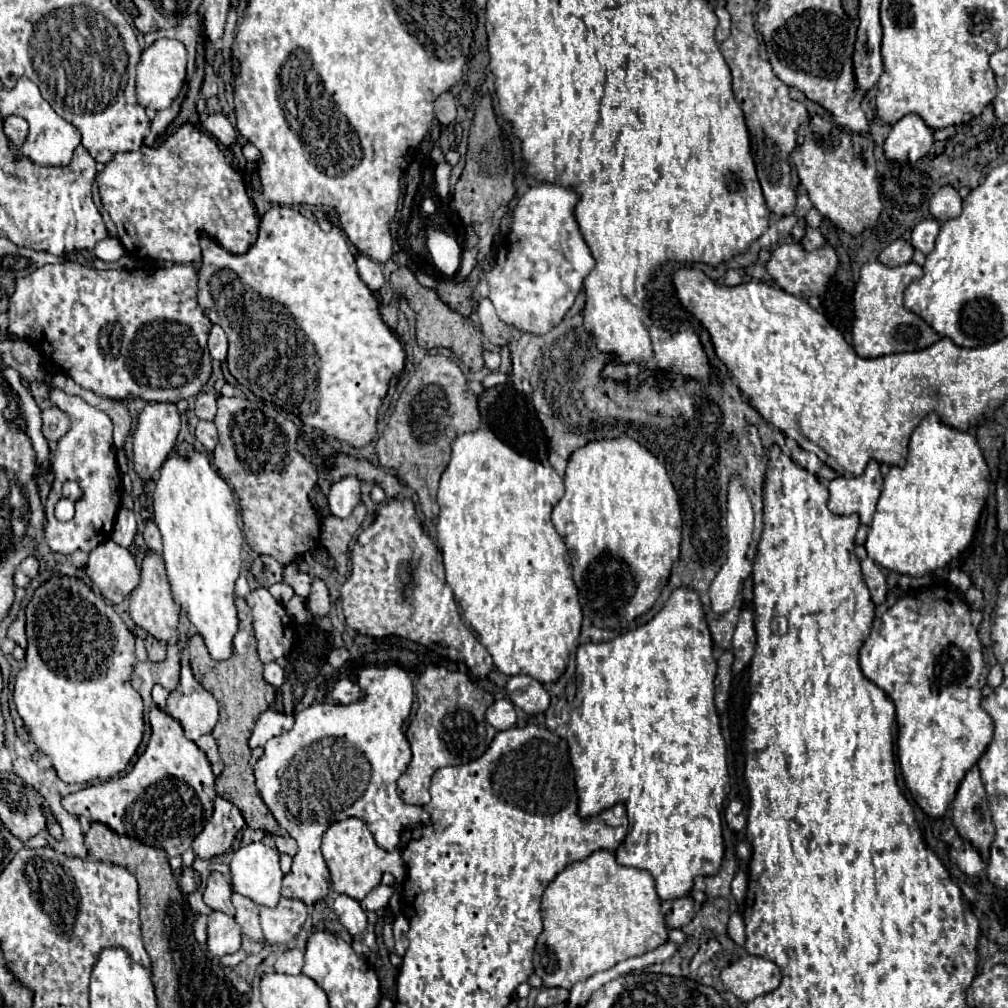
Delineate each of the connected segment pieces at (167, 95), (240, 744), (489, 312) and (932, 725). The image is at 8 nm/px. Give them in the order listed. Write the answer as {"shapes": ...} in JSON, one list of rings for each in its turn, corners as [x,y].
{"shapes":[[[[172,28],[163,29],[164,37],[156,40],[152,46],[148,46],[142,52],[142,60],[136,66],[136,98],[150,112],[158,112],[158,110],[168,108],[174,102],[174,98],[178,96],[178,92],[182,90],[182,86],[187,80],[187,50],[182,42],[167,38],[170,37],[166,36],[168,30],[172,30]]],[[[236,598],[236,608],[240,614],[240,630],[236,636],[236,648],[232,652],[230,660],[224,662],[214,662],[206,650],[204,640],[196,634],[188,642],[188,652],[190,652],[190,664],[194,678],[218,700],[220,706],[220,720],[214,728],[214,738],[218,744],[220,758],[224,762],[222,774],[216,778],[216,794],[230,800],[244,816],[246,824],[256,830],[270,832],[272,836],[278,834],[280,826],[266,808],[264,800],[258,794],[258,788],[254,784],[254,774],[248,770],[250,766],[250,746],[248,738],[252,734],[252,726],[256,718],[268,710],[268,706],[274,702],[274,686],[270,686],[264,676],[262,676],[262,662],[256,652],[256,640],[254,640],[254,628],[252,628],[252,612],[246,604],[244,598]]],[[[488,298],[480,300],[478,304],[478,318],[480,318],[480,326],[482,326],[482,334],[496,346],[506,346],[510,340],[512,340],[512,334],[510,334],[510,326],[504,324],[492,302]]],[[[934,588],[916,596],[900,598],[890,610],[874,620],[872,632],[860,648],[860,668],[864,676],[884,690],[896,706],[896,754],[914,802],[926,812],[926,816],[934,820],[944,818],[956,796],[958,784],[984,754],[994,734],[992,718],[980,706],[980,690],[986,684],[988,668],[984,664],[980,638],[970,622],[970,606],[962,596],[948,588]]]]}

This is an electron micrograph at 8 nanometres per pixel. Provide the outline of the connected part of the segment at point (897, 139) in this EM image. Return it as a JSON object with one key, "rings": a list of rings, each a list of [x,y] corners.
{"rings":[[[908,114],[892,126],[884,142],[884,156],[888,160],[916,162],[928,154],[932,144],[932,128],[928,128],[920,116]]]}

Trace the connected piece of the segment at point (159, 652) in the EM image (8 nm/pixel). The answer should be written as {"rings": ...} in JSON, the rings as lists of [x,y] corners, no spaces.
{"rings":[[[146,636],[144,638],[144,644],[146,644],[146,652],[148,652],[148,658],[152,662],[160,662],[166,658],[166,644],[156,640],[154,636]]]}

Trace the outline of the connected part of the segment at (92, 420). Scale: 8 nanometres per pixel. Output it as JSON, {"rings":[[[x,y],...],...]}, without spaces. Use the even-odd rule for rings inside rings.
{"rings":[[[50,388],[50,400],[54,406],[64,410],[72,424],[70,430],[58,440],[56,454],[52,456],[54,486],[46,500],[46,544],[52,552],[72,554],[76,550],[90,552],[100,542],[106,542],[112,534],[114,516],[120,508],[123,488],[116,464],[116,450],[112,442],[112,420],[102,410],[90,406],[80,396],[70,396],[62,390]],[[66,480],[78,482],[82,488],[82,498],[76,500],[76,514],[70,522],[58,522],[54,516],[54,504],[62,498],[62,484]]]}

